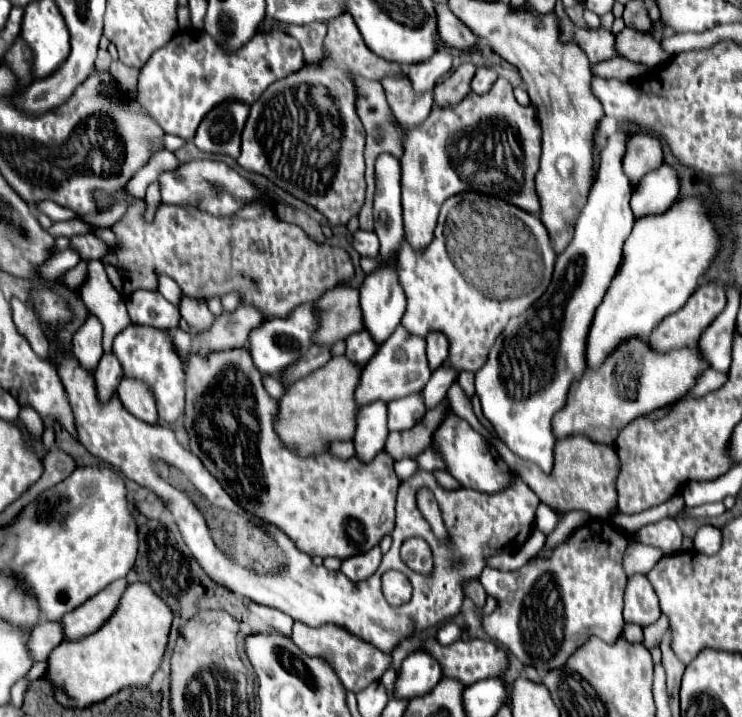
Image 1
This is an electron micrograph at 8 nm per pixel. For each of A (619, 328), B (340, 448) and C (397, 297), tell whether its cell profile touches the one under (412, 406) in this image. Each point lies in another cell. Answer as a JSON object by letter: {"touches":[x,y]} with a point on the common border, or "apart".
{"A":"apart","B":"apart","C":"apart"}

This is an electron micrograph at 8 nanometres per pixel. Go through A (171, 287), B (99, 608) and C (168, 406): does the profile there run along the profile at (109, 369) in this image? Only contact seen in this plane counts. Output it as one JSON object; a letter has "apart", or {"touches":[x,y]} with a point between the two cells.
{"A":"apart","B":"apart","C":{"touches":[119,363]}}

